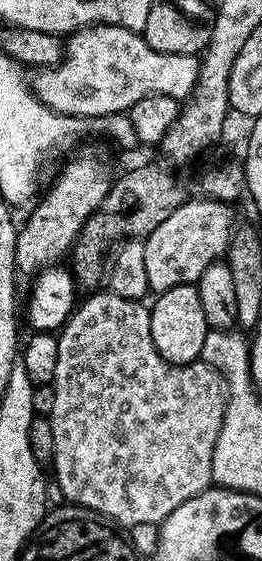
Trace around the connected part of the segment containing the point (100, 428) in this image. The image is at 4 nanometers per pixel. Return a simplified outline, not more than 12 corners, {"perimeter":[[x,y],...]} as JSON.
{"perimeter":[[107,290],[58,332],[55,487],[159,526],[213,483],[224,377]]}

